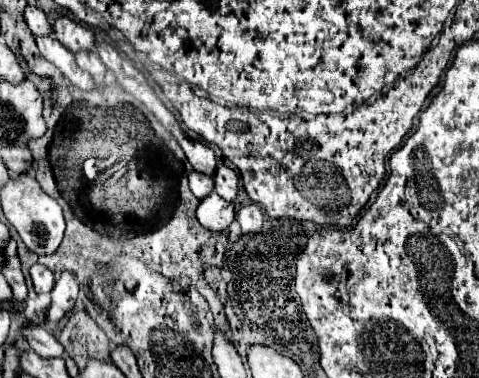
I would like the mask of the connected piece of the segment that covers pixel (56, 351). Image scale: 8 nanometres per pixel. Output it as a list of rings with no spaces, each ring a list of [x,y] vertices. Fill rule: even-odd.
[[[22,323],[22,335],[28,339],[30,347],[44,359],[50,357],[64,357],[64,347],[44,329],[44,327],[34,327],[34,325],[26,325]]]

